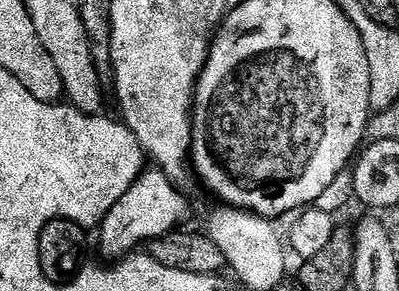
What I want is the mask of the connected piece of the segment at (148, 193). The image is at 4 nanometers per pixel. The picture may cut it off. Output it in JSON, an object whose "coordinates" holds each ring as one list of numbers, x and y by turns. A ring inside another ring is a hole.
{"coordinates":[[158,169,144,170,138,181,109,209,103,222,97,228,99,234,99,251,107,261,118,261,128,253,134,252,135,247,146,244,152,239,159,239,162,235,176,230,179,223,187,215,187,199,180,188,172,183,162,171]]}

